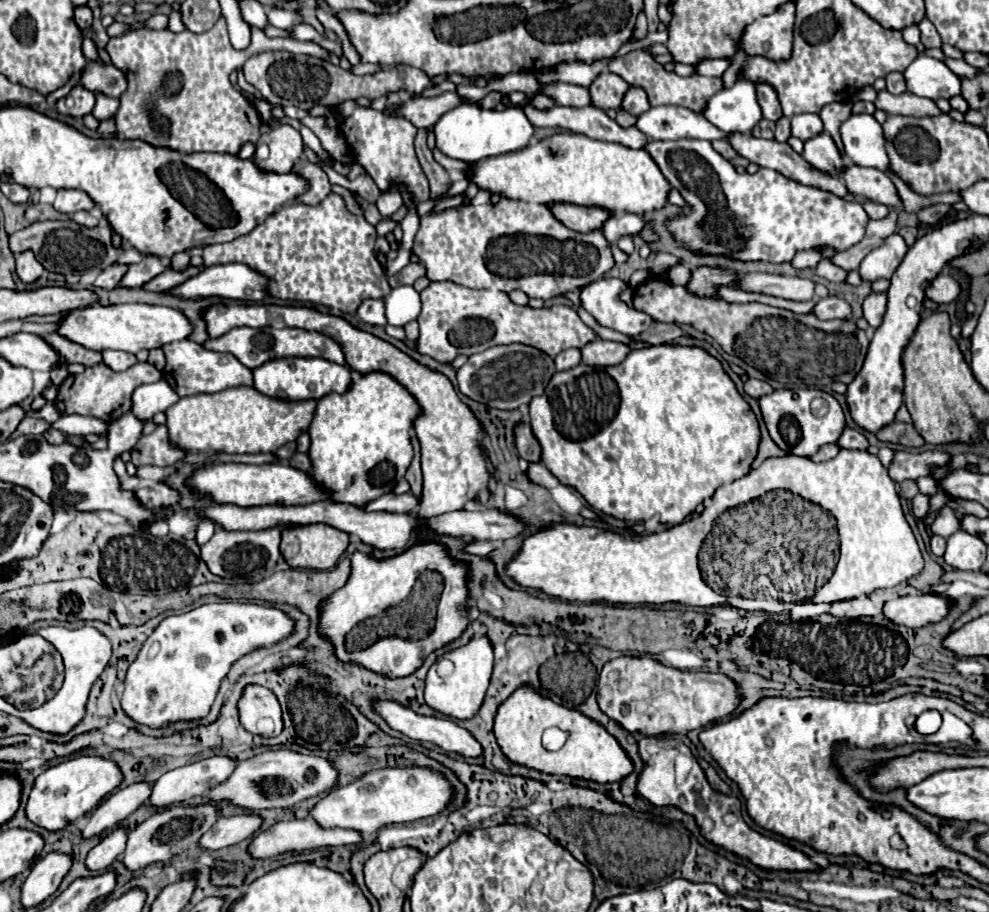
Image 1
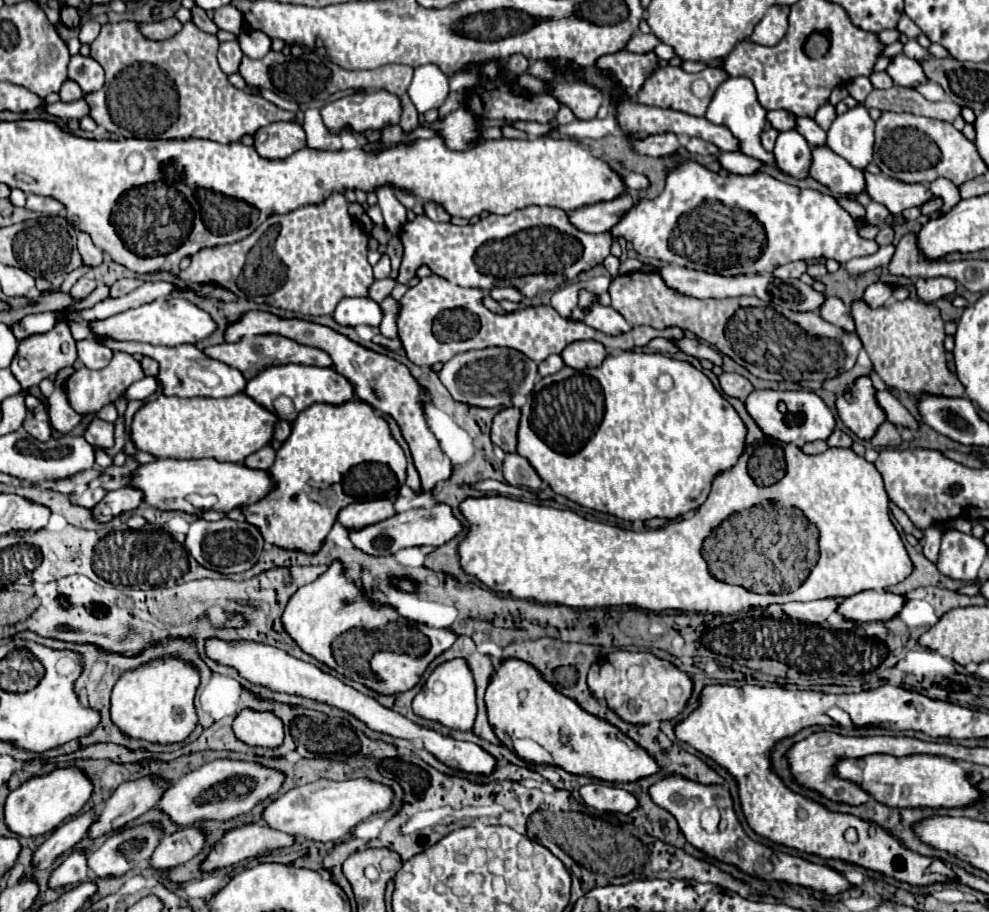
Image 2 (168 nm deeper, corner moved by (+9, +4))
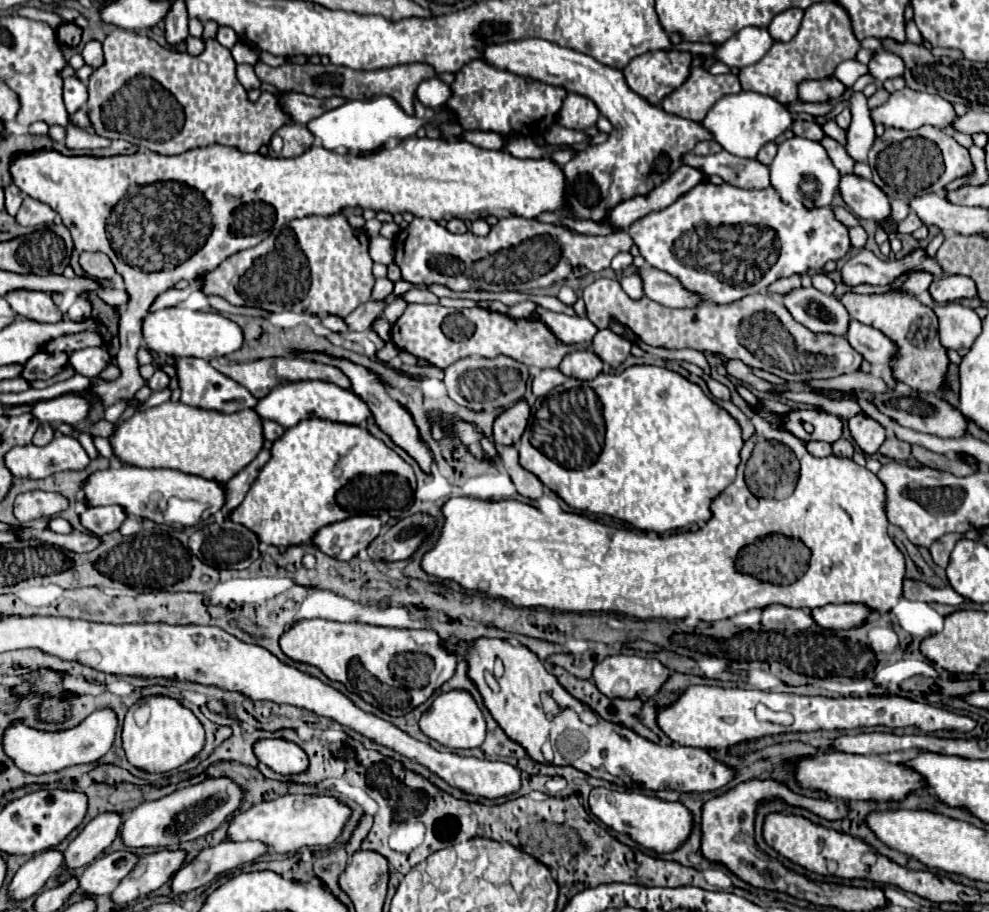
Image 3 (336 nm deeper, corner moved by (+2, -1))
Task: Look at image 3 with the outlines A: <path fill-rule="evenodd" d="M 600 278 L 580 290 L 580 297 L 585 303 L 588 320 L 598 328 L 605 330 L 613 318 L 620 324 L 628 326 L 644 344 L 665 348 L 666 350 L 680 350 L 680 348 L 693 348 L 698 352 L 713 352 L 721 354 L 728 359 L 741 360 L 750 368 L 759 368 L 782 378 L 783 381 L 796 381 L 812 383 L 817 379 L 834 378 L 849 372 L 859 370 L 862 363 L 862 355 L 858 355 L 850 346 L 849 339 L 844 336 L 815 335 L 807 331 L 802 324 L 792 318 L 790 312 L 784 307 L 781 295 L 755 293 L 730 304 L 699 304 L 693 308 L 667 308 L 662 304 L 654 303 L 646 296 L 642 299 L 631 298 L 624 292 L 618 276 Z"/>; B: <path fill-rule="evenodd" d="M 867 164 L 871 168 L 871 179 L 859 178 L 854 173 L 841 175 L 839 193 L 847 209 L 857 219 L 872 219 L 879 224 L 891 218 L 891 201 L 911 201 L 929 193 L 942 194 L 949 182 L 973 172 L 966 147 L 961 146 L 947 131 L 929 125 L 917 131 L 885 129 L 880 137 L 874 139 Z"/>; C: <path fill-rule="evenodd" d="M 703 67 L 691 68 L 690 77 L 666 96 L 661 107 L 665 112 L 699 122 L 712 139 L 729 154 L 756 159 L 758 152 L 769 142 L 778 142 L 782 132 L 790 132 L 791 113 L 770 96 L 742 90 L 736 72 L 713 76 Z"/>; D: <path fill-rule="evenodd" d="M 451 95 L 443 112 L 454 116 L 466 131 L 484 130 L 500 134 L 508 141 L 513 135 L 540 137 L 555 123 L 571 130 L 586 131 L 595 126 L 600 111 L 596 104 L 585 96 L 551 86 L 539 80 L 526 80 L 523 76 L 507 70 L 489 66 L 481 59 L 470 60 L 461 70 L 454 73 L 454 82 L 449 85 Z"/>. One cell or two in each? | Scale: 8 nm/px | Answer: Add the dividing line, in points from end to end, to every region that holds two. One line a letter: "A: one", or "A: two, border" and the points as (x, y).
A: one
B: two, border (871, 178), (880, 189), (891, 200)
C: two, border (742, 90), (724, 95), (705, 114), (699, 123)
D: two, border (567, 93), (556, 111), (557, 122)

